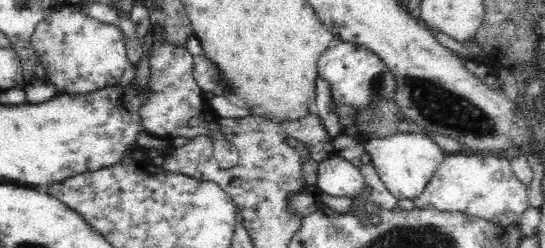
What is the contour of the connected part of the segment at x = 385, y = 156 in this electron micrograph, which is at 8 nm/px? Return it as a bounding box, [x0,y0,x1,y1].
[361,133,445,200]

